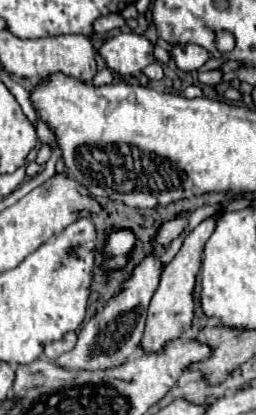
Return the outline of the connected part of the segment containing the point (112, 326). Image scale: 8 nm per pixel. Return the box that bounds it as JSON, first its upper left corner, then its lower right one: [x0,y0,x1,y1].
[57,213,191,371]

